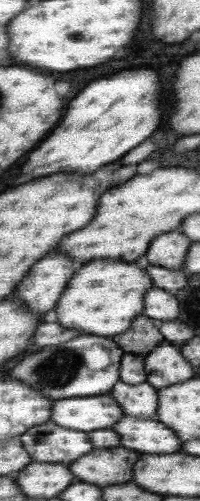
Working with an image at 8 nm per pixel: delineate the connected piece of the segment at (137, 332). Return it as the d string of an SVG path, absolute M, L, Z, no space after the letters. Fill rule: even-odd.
M137 317L137 321L133 321L129 333L117 335L113 337L113 341L117 341L117 345L121 345L121 349L125 349L127 353L137 353L147 356L151 349L155 349L159 343L164 343L163 335L158 325L153 323L153 319L149 317Z

